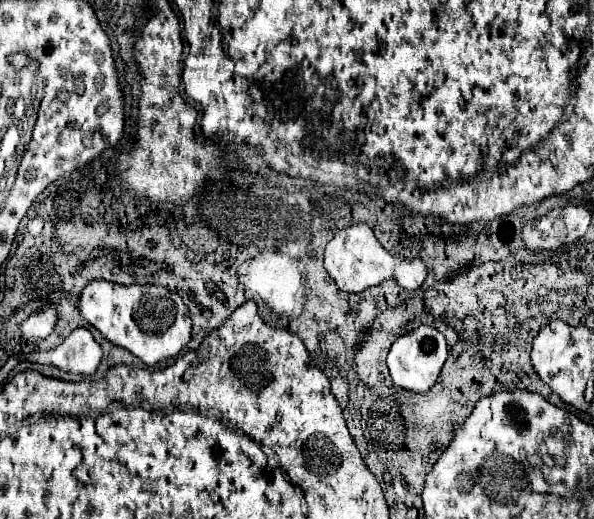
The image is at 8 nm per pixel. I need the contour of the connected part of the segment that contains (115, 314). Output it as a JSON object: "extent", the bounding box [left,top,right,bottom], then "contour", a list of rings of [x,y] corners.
{"extent":[80,280,192,364],"contour":[[[94,280],[82,290],[80,314],[100,330],[106,340],[130,350],[144,364],[156,364],[178,354],[188,344],[192,330],[182,298],[162,286],[122,286],[118,282]]]}

